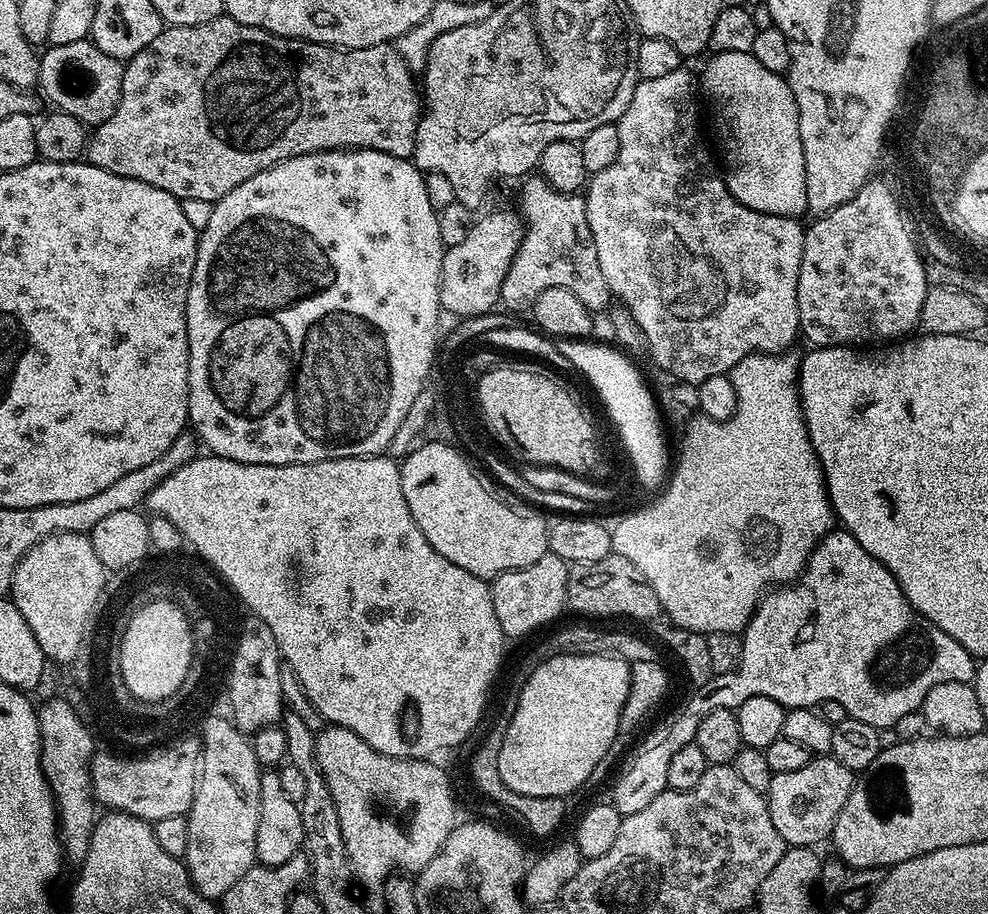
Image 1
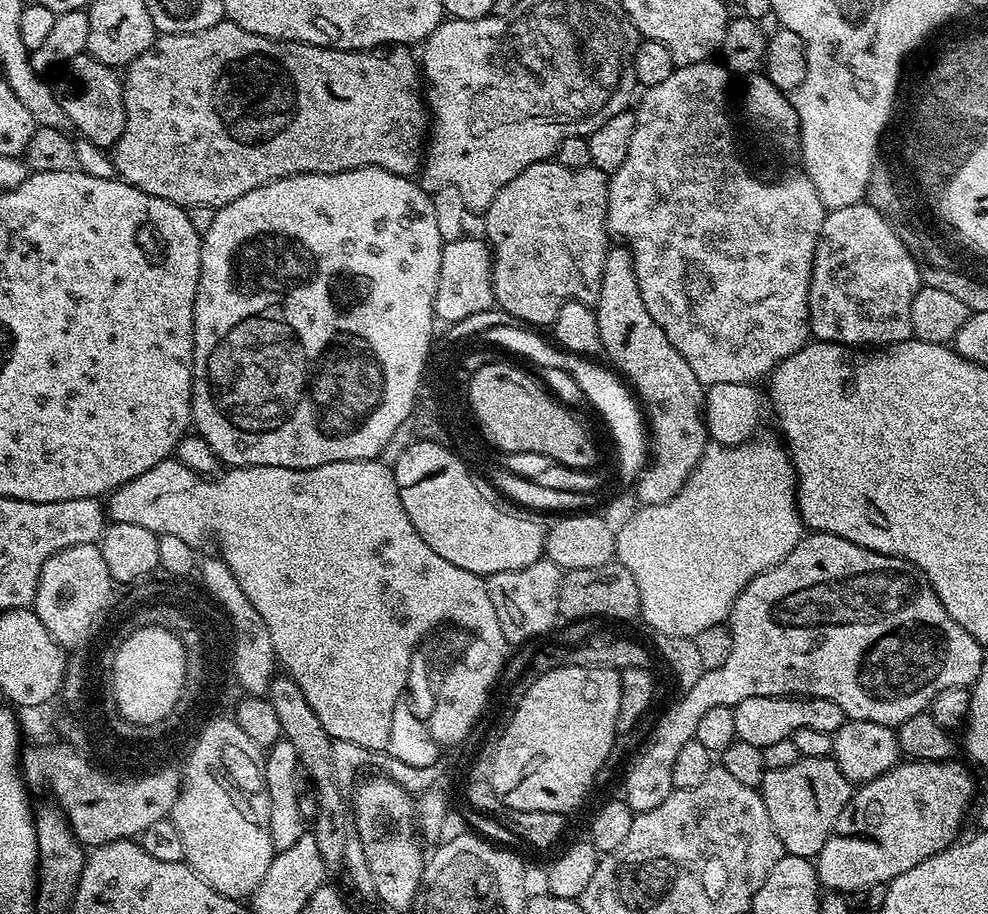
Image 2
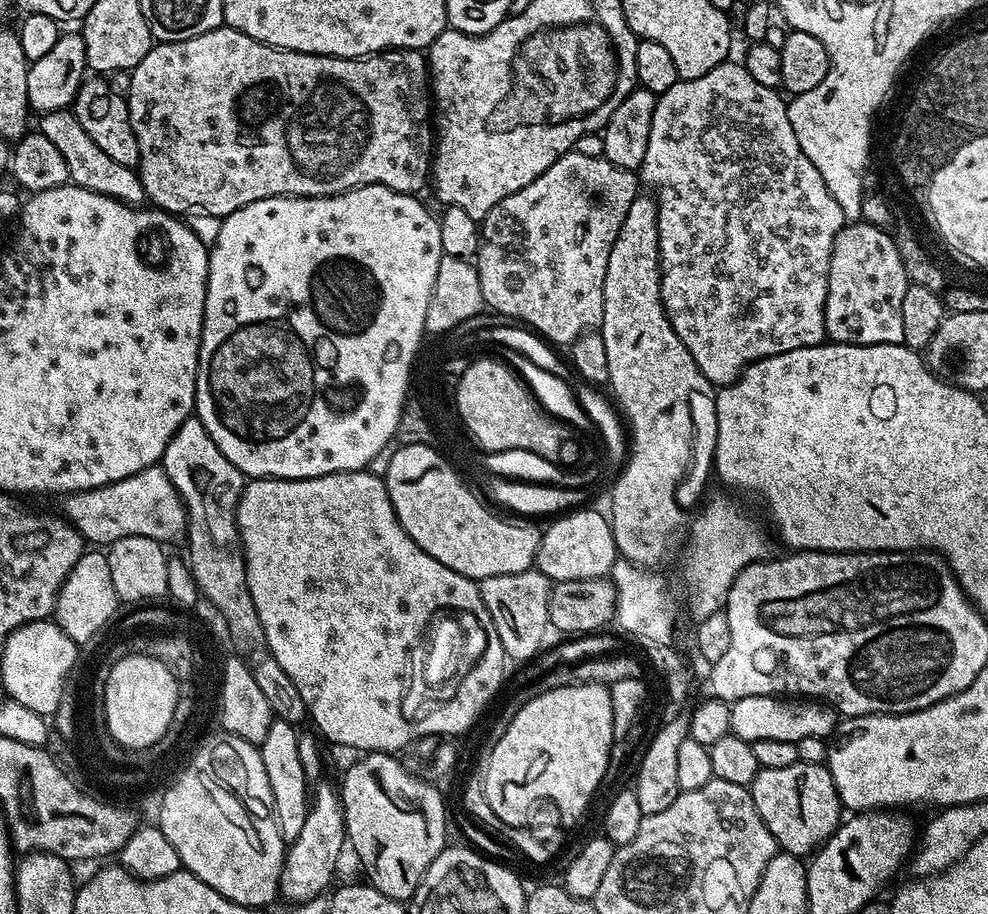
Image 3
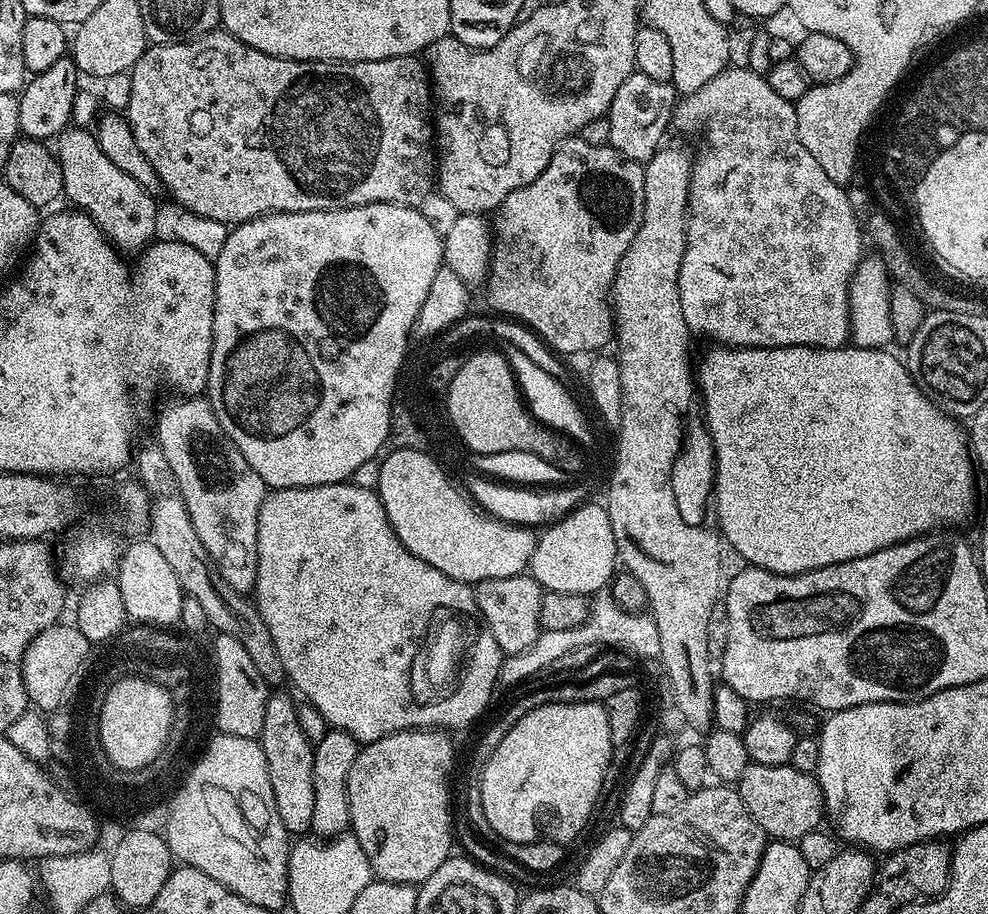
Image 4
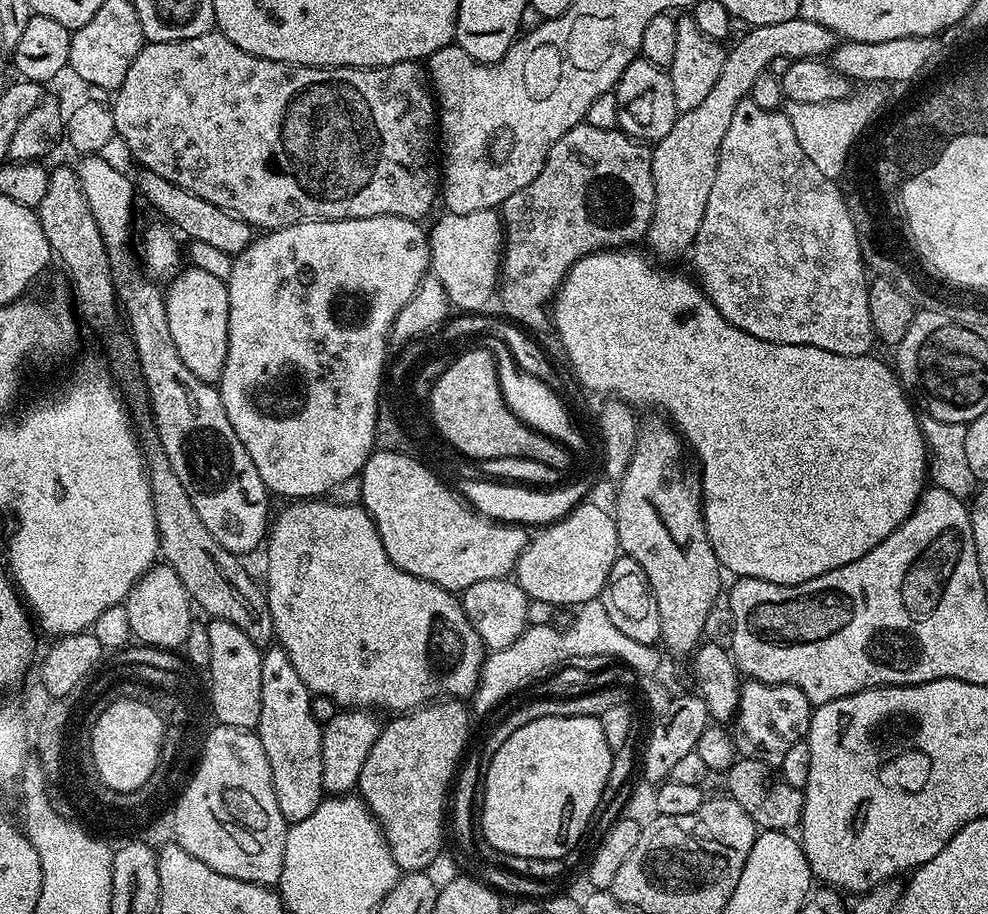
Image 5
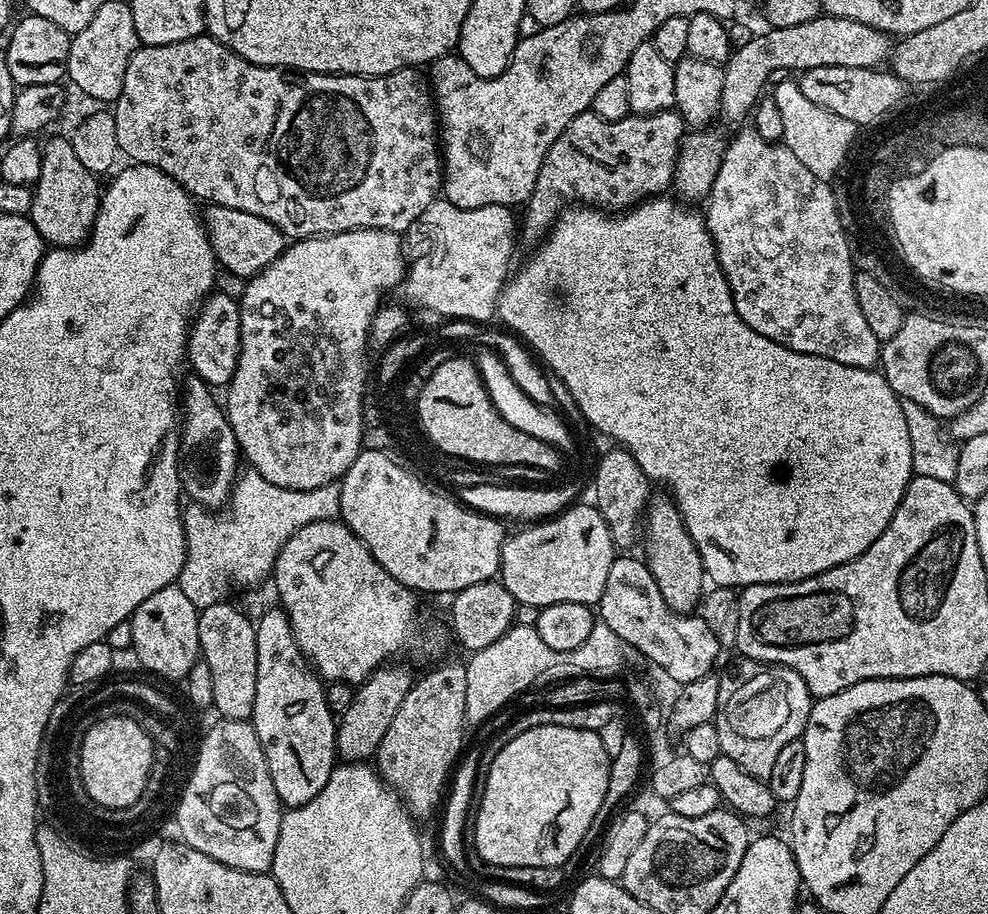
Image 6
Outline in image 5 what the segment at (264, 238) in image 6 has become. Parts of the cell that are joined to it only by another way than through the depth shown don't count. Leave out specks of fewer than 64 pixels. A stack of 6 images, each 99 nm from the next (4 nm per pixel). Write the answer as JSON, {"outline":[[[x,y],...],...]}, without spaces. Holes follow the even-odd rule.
{"outline":[[[144,170],[139,173],[138,192],[152,203],[153,208],[161,212],[163,219],[177,233],[189,236],[216,252],[229,252],[235,254],[251,244],[254,239],[254,229],[251,224],[241,220],[239,216],[214,206],[214,202],[206,202],[206,198],[198,198],[198,194],[190,194],[190,190],[182,190],[182,186],[174,186],[174,182],[166,182],[162,174]]]}

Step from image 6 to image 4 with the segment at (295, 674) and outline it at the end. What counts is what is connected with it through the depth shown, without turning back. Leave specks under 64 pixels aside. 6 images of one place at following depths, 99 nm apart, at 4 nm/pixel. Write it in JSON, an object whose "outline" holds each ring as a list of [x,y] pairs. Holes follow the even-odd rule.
{"outline":[[[284,690],[273,691],[268,697],[266,722],[262,722],[258,743],[266,754],[270,786],[274,790],[274,806],[282,826],[286,826],[290,834],[304,834],[311,829],[314,818],[314,745],[302,734],[298,724],[297,701],[292,701],[286,693],[280,691]]]}

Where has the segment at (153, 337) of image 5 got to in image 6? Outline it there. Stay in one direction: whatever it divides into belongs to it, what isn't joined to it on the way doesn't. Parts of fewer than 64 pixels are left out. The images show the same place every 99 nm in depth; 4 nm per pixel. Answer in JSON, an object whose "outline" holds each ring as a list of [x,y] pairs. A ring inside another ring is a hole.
{"outline":[[[192,374],[189,377],[182,384],[180,486],[189,501],[209,510],[220,510],[232,499],[232,487],[242,468],[242,453],[221,401],[219,404],[212,397],[213,389],[199,376]]]}

